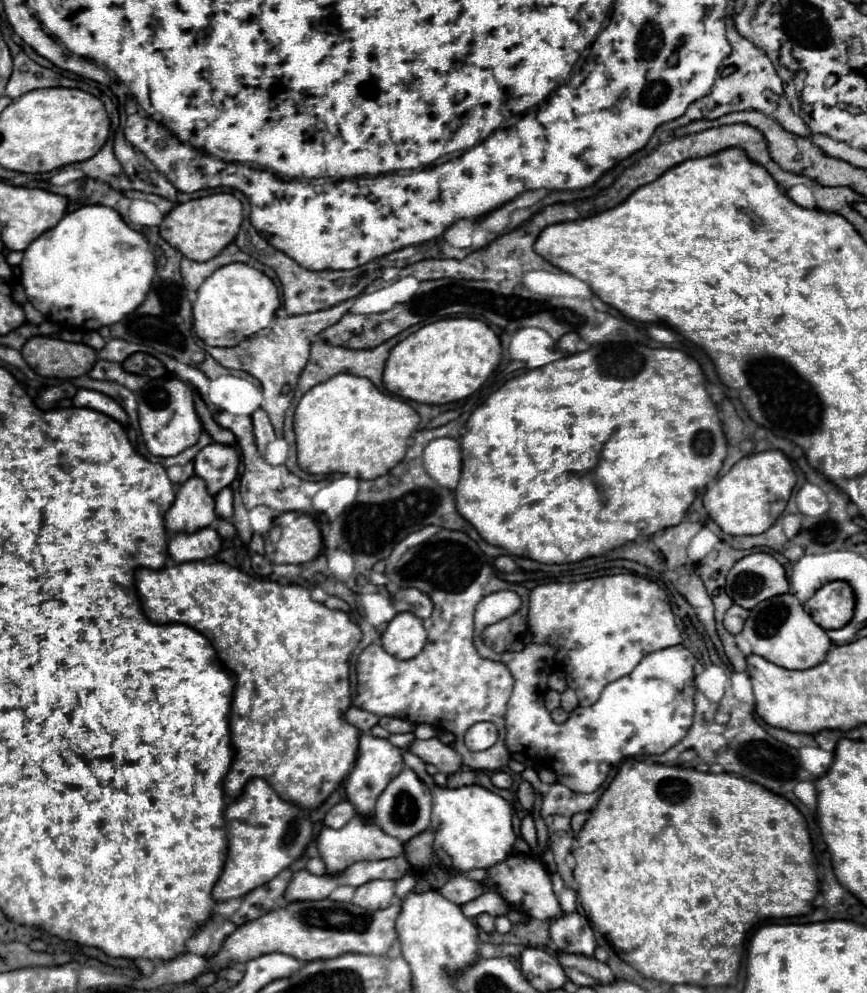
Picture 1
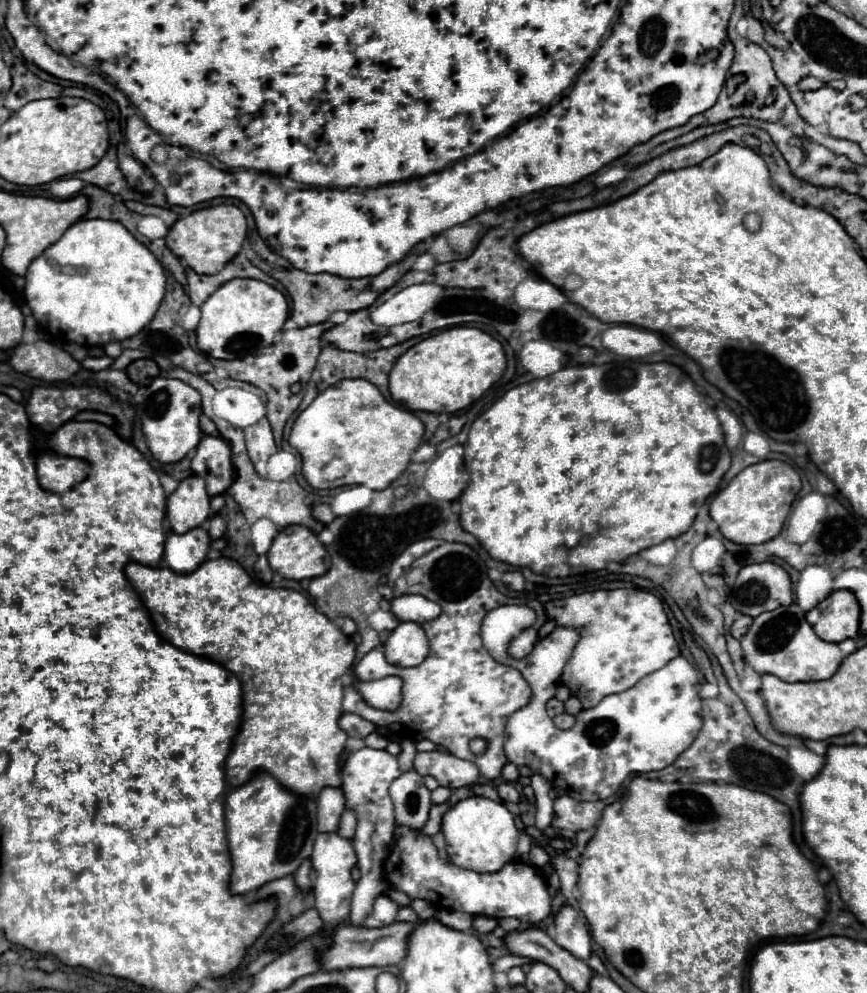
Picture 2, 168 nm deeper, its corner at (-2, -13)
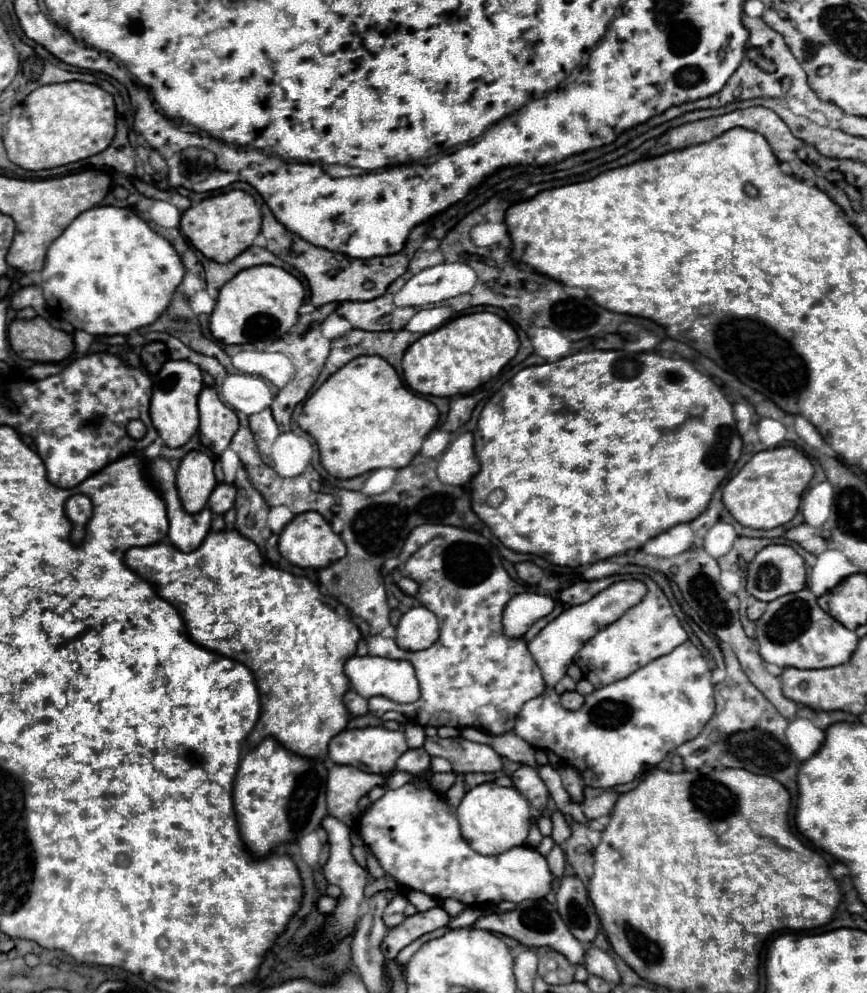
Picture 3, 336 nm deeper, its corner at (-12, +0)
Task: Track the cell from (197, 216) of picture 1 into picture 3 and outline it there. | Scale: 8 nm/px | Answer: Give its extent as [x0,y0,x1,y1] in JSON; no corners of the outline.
[179,190,261,264]

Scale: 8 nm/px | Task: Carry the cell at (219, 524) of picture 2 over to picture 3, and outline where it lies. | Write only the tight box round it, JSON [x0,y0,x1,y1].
[207,484,235,516]

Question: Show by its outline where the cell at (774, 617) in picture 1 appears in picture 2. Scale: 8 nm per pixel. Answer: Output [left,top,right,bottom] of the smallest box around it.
[741,603,843,681]

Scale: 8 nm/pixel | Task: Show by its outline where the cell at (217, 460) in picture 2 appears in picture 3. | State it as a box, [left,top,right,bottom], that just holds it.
[199,388,239,458]

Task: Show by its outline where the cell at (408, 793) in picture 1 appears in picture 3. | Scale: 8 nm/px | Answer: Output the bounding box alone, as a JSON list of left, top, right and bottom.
[397,748,431,788]

